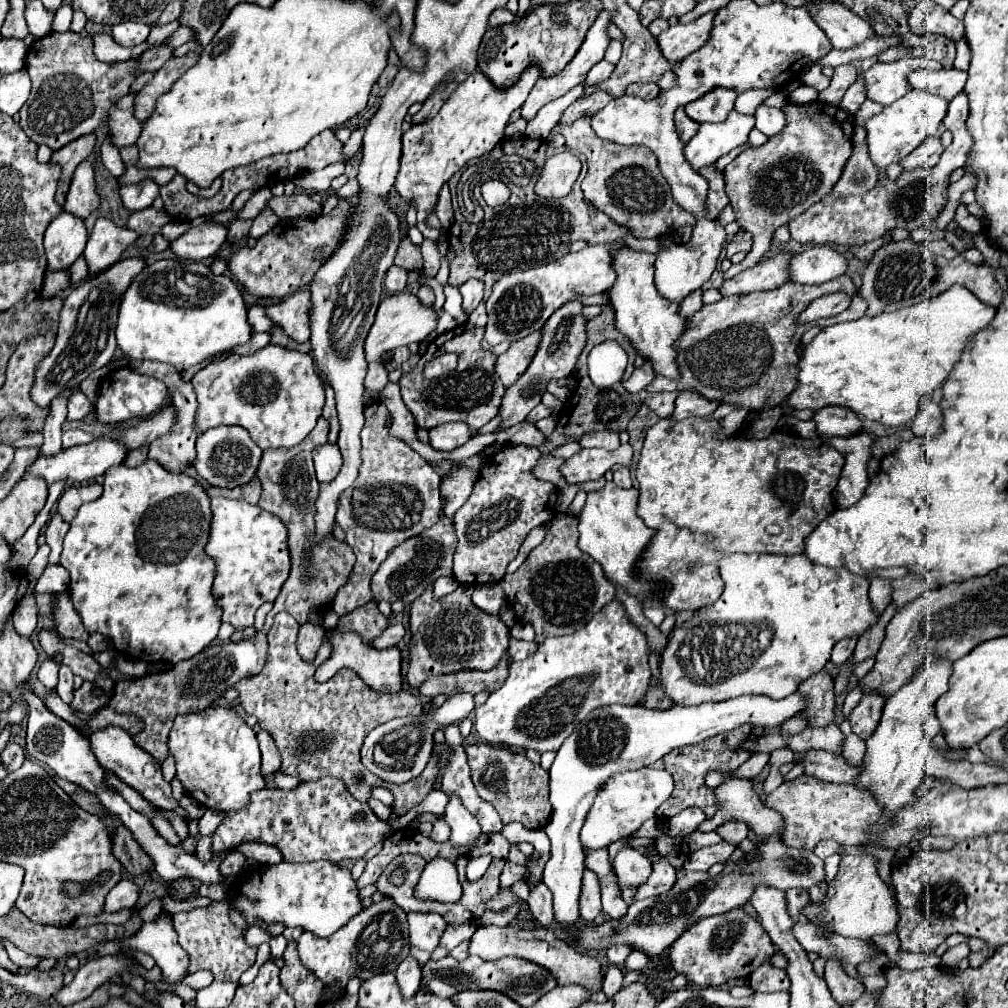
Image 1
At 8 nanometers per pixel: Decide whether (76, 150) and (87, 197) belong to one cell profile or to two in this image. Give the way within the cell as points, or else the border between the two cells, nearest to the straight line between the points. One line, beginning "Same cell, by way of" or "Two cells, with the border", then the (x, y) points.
Two cells, with the border (62, 208), (65, 204), (66, 196), (73, 175), (75, 174), (75, 169), (77, 169), (77, 167), (84, 160), (88, 160)

